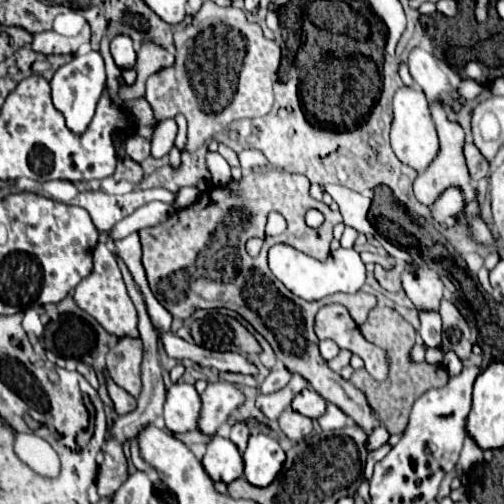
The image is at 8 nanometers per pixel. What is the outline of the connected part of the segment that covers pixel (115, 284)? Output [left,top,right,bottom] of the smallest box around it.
[75,242,137,336]

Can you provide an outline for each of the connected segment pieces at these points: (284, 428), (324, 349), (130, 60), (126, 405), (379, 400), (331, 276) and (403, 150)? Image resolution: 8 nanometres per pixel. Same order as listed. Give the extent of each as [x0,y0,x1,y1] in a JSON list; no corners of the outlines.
[[277,408,313,440],[319,340,339,360],[111,36,137,70],[103,370,137,416],[351,306,449,436],[269,244,365,302],[391,88,439,172]]

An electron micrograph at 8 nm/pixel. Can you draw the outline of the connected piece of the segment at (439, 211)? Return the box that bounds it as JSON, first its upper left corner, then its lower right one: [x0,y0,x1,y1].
[431,188,465,226]

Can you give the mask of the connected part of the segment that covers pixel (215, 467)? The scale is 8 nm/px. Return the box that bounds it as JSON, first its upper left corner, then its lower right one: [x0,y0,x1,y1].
[203,436,243,484]

